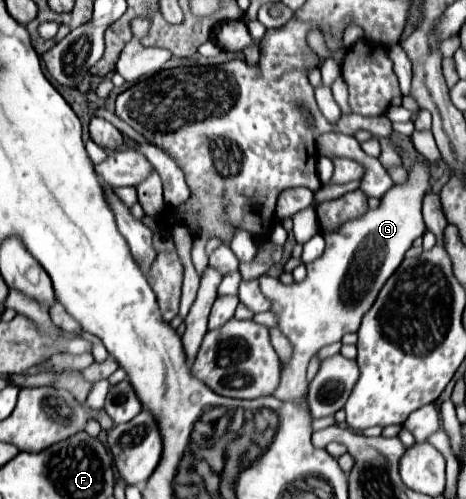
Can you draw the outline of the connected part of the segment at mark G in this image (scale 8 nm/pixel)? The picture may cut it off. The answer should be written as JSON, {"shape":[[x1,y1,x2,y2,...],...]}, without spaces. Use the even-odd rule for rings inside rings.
{"shape":[[415,163,407,173,407,181,403,185,393,185,381,197,381,203,379,203,377,209,365,211,365,215,361,215,361,219,351,219,349,223,343,223,341,231,333,231,333,235,323,235,323,239,327,243,325,253,319,259,315,259,313,263,307,265,305,281,293,283,293,285,283,285,279,279,273,279,269,275,263,275,259,279,261,291,273,301,271,311,275,311,277,317,279,317,279,329,293,343,293,357,287,363,287,367,283,367,281,385,277,387,273,397,277,397,281,401,299,403,307,395,307,377,305,375,307,375,309,359,321,347,325,347,329,343,335,343,335,341,341,341,341,337,345,333,353,333,353,331,359,329,361,317,369,311,369,307,377,299,377,293,383,287,383,283,401,265,401,261,405,257,405,251,411,247,411,243,425,233,421,203,423,203,423,197,425,197,427,189,429,189,429,179,431,179,429,165,427,163]]}

